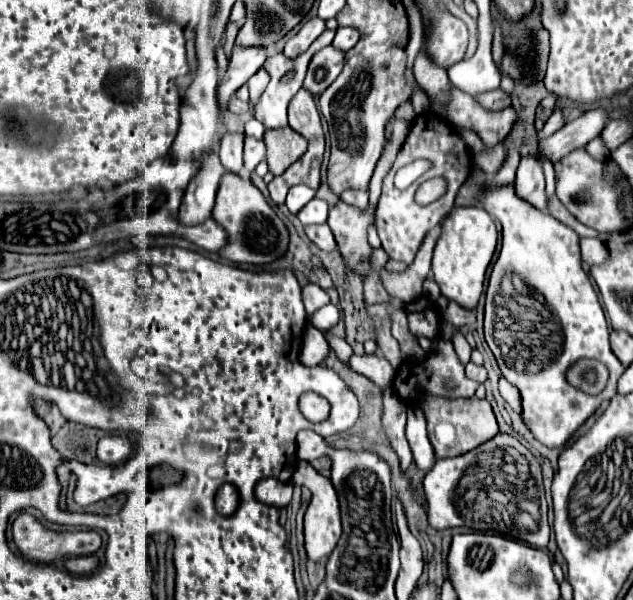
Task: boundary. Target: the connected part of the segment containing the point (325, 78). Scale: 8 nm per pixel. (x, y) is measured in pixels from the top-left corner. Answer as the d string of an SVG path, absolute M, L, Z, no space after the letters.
M335 46L321 48L311 58L311 64L309 64L307 78L305 78L303 86L315 96L321 94L341 74L343 62L345 62L345 52L337 50Z

